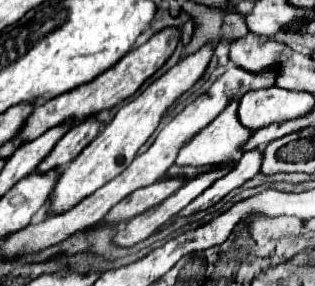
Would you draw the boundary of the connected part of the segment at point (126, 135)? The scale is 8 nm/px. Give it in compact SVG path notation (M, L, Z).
M206 45L198 53L182 59L168 73L164 73L158 81L154 81L146 91L142 91L136 99L132 99L130 103L126 103L116 113L116 117L98 133L98 137L74 161L70 161L62 169L62 173L60 173L60 177L58 177L58 181L56 181L50 197L48 197L48 207L46 207L48 215L50 213L58 215L58 213L70 211L82 199L90 197L102 185L106 185L116 175L120 175L128 167L128 163L136 157L138 149L146 143L146 139L154 133L154 129L160 123L162 113L174 103L174 99L178 99L184 91L188 91L202 77L202 73L208 67L210 57L212 57L212 45Z

